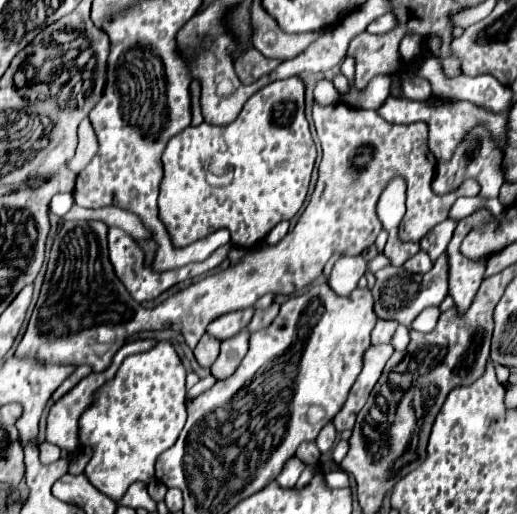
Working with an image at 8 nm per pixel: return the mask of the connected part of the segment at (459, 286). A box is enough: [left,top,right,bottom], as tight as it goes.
[447,209,491,315]

